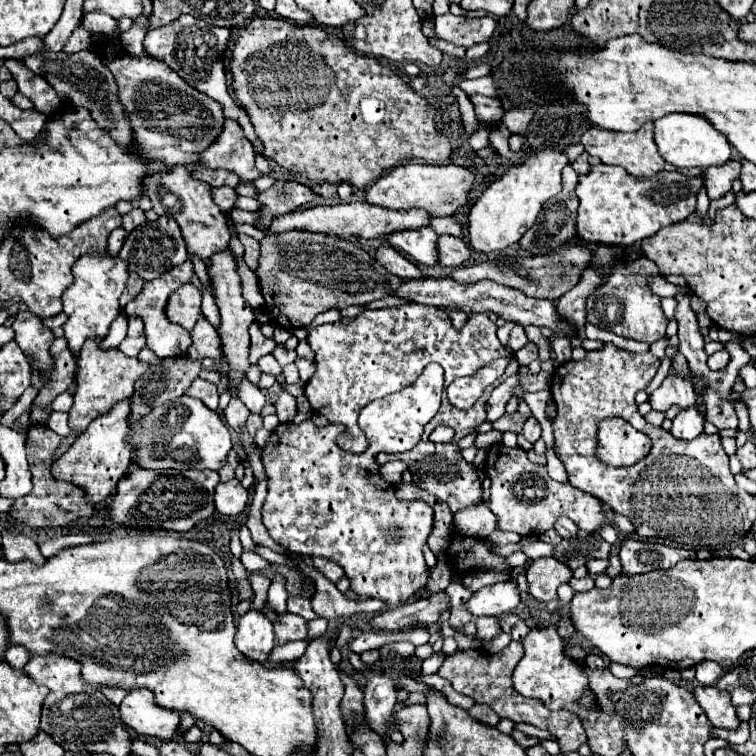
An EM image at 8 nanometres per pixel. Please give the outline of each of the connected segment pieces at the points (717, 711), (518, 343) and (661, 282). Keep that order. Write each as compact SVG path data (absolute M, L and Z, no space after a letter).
M696 686L696 700L706 712L708 720L716 728L738 730L742 720L736 716L736 706L730 702L730 694L716 686Z
M514 326L512 332L510 332L508 348L510 348L512 352L518 352L526 342L528 342L528 338L526 338L526 334L524 334L524 328L522 328L522 326Z
M656 276L656 278L652 278L652 290L658 296L662 296L662 298L674 298L680 288L674 286L674 284L670 284L670 282L666 282L662 276Z

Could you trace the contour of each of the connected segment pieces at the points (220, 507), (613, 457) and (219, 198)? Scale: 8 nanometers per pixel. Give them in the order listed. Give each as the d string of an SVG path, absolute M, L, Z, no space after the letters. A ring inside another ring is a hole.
M228 480L228 482L220 482L216 486L216 494L214 494L214 506L220 514L228 514L228 516L236 516L240 514L246 504L250 502L250 490L242 488L240 482Z
M606 418L602 424L600 424L600 430L598 430L598 454L604 462L612 464L612 466L630 466L644 458L650 450L650 438L642 432L636 432L628 422L624 422L622 418Z
M220 186L220 188L214 188L212 190L212 198L214 202L220 206L222 212L230 212L238 200L238 194L234 188L228 188L228 186Z

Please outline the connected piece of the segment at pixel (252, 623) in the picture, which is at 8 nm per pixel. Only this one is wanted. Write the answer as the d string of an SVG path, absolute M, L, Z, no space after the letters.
M248 610L236 626L238 650L256 662L266 662L274 648L274 632L270 618L260 610Z

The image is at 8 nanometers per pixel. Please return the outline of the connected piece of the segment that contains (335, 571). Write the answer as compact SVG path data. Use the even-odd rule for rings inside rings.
M312 558L312 566L318 570L318 572L322 572L330 582L338 582L340 578L344 578L344 570L336 564L336 562L332 562L332 560L326 560L326 558Z

